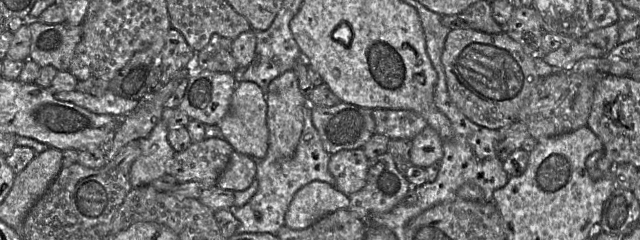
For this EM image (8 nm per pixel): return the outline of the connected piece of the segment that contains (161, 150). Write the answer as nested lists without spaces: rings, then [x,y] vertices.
[[[162,120],[148,137],[139,139],[141,154],[130,170],[133,188],[150,185],[166,174],[166,165],[176,154],[168,141],[168,132],[169,129]]]

